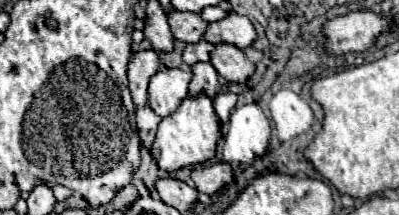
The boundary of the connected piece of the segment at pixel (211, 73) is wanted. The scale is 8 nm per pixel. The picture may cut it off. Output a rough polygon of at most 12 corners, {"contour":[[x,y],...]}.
{"contour":[[210,62],[192,66],[190,96],[220,92],[218,72]]}

